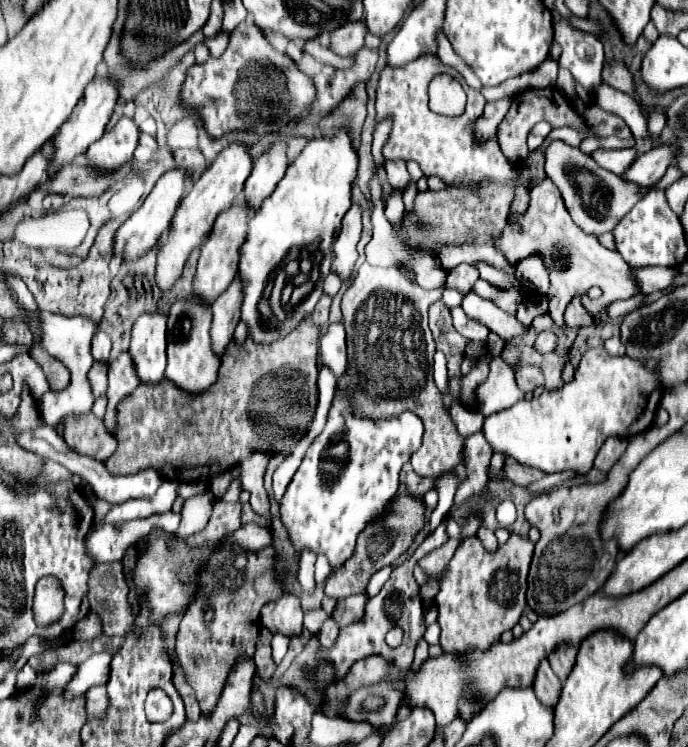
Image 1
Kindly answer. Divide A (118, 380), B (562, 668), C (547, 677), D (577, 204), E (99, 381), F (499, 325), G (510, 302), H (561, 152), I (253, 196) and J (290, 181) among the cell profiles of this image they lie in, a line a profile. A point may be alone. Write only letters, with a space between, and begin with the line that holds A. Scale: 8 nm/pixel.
A
B
C
D H
E
F
G
I
J

